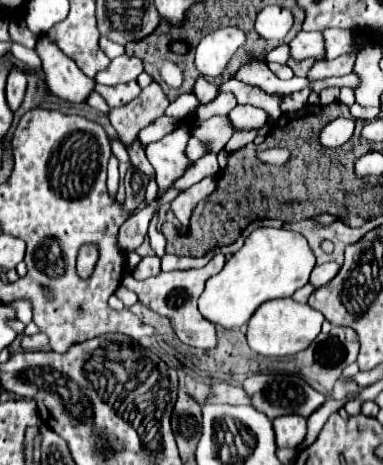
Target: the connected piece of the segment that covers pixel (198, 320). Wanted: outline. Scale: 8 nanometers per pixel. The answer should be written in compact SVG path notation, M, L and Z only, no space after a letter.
M216 253L212 257L212 261L202 267L202 269L188 269L188 271L170 271L170 273L160 273L156 277L150 277L148 281L138 281L134 279L132 275L124 277L122 285L134 293L138 293L140 297L140 303L148 305L152 311L168 317L172 321L172 327L178 335L178 339L186 345L192 345L192 347L200 347L200 349L214 349L218 345L218 339L216 339L216 325L210 323L208 319L204 319L198 311L198 297L200 293L204 291L204 285L206 281L220 273L222 267L226 263L226 257L222 253Z

